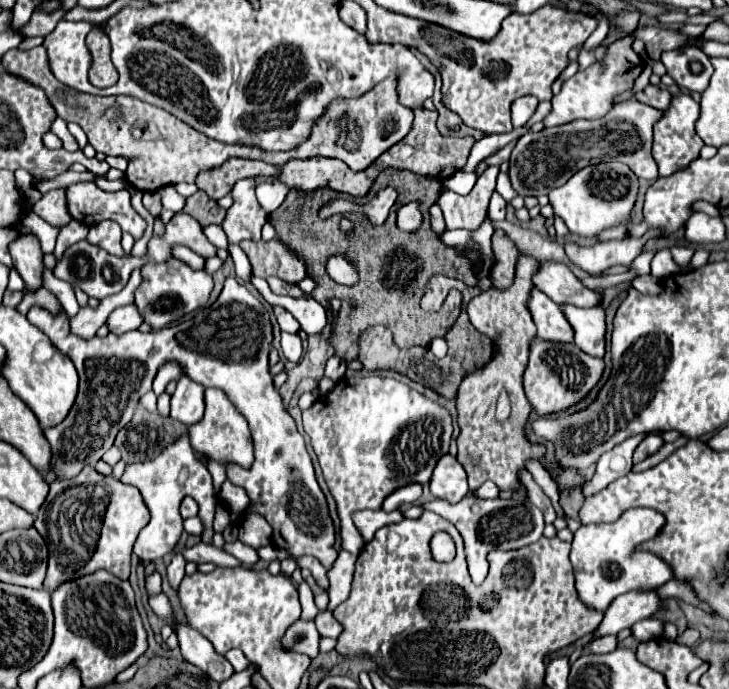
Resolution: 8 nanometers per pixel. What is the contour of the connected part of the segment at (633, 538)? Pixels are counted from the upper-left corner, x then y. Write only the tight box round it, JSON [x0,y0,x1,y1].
[571,508,673,610]

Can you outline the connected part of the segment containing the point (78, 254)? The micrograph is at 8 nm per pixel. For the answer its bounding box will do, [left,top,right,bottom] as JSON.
[55,242,145,300]

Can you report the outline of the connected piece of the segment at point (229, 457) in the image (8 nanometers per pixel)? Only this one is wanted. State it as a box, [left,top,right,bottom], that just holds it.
[189,388,253,490]

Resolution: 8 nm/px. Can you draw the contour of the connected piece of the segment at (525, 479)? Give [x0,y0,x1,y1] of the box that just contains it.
[517,468,557,524]

